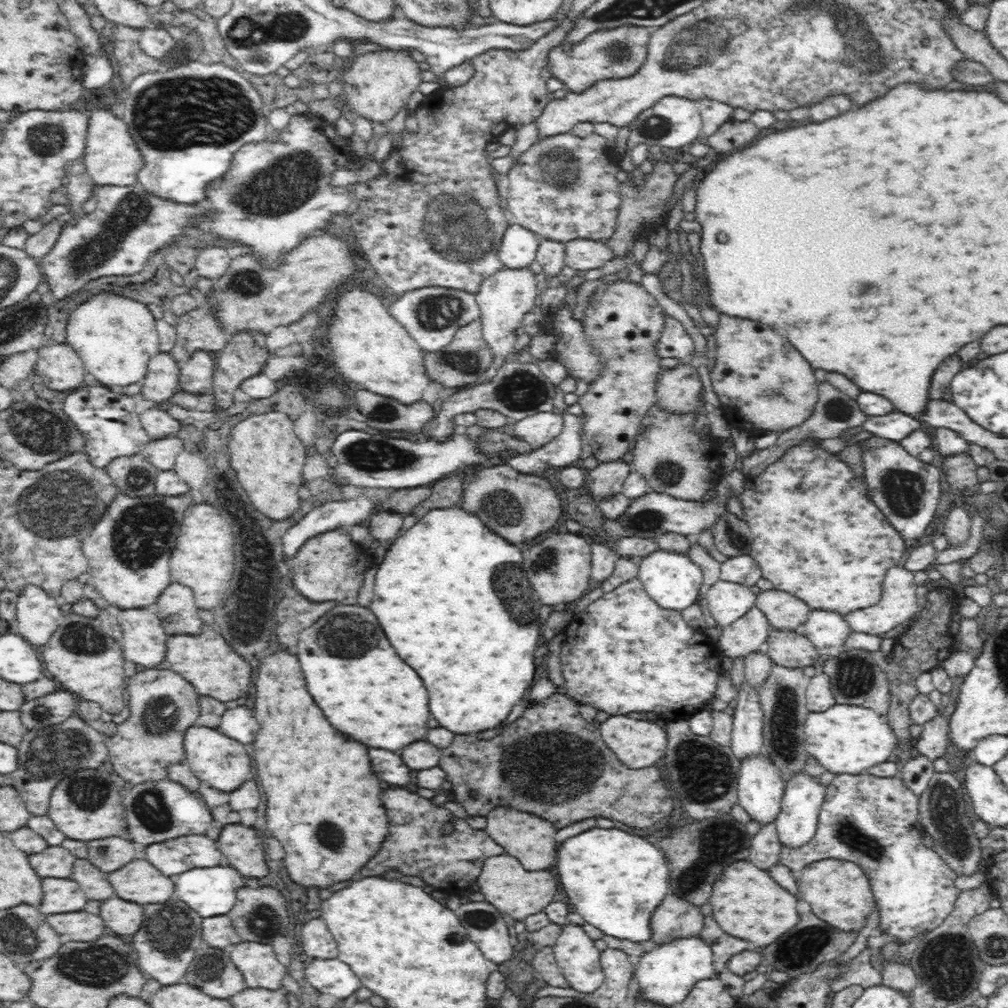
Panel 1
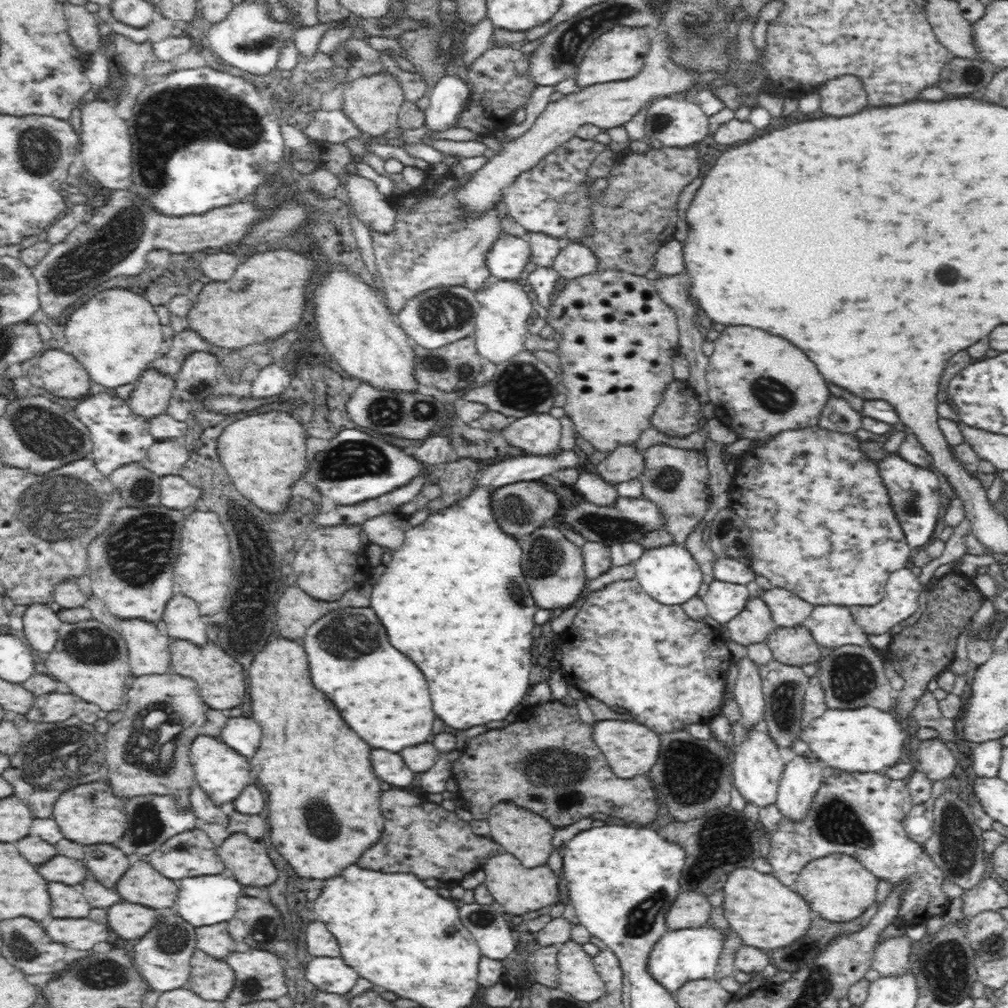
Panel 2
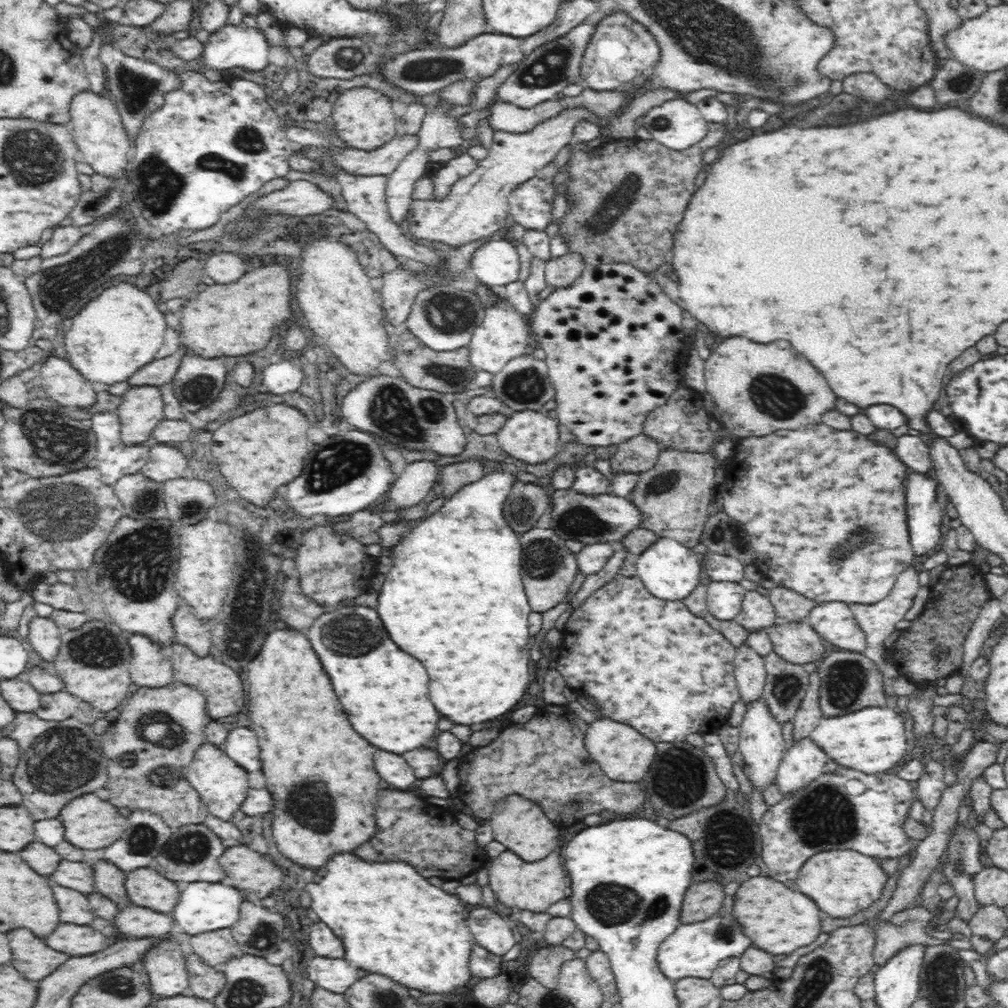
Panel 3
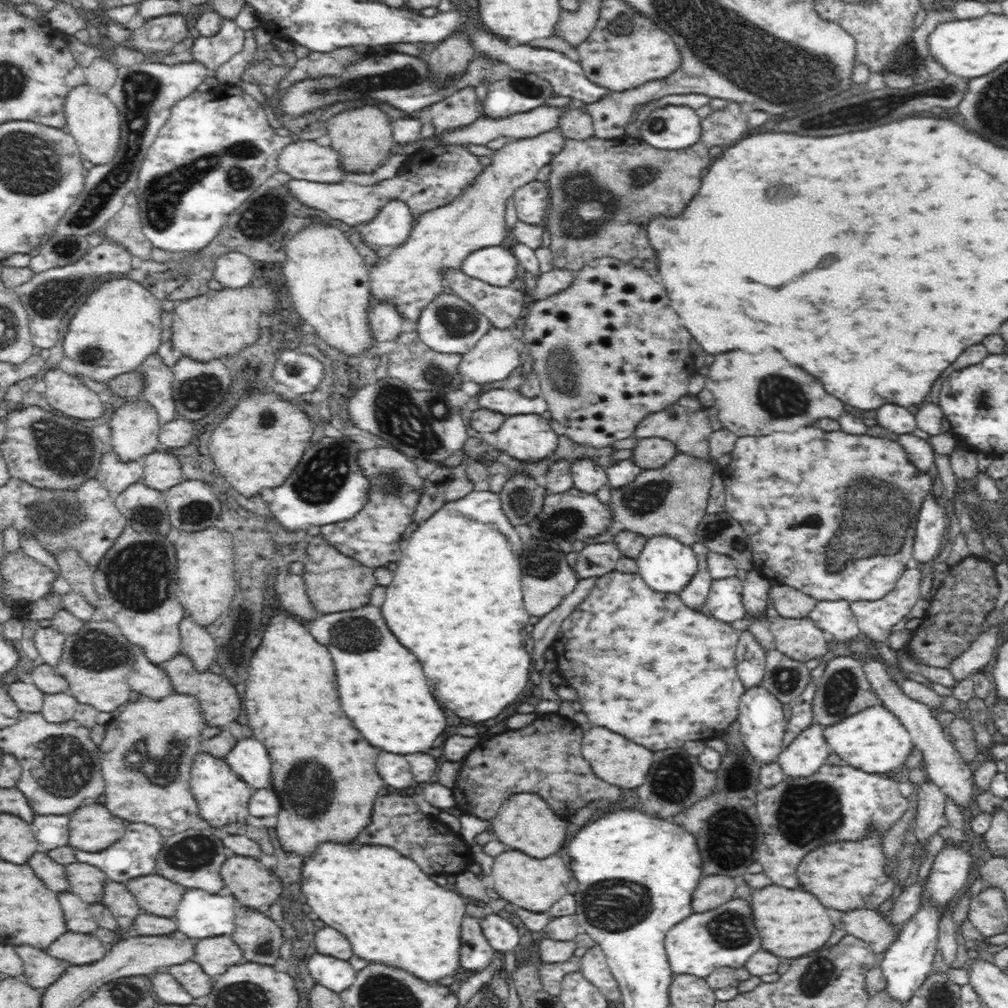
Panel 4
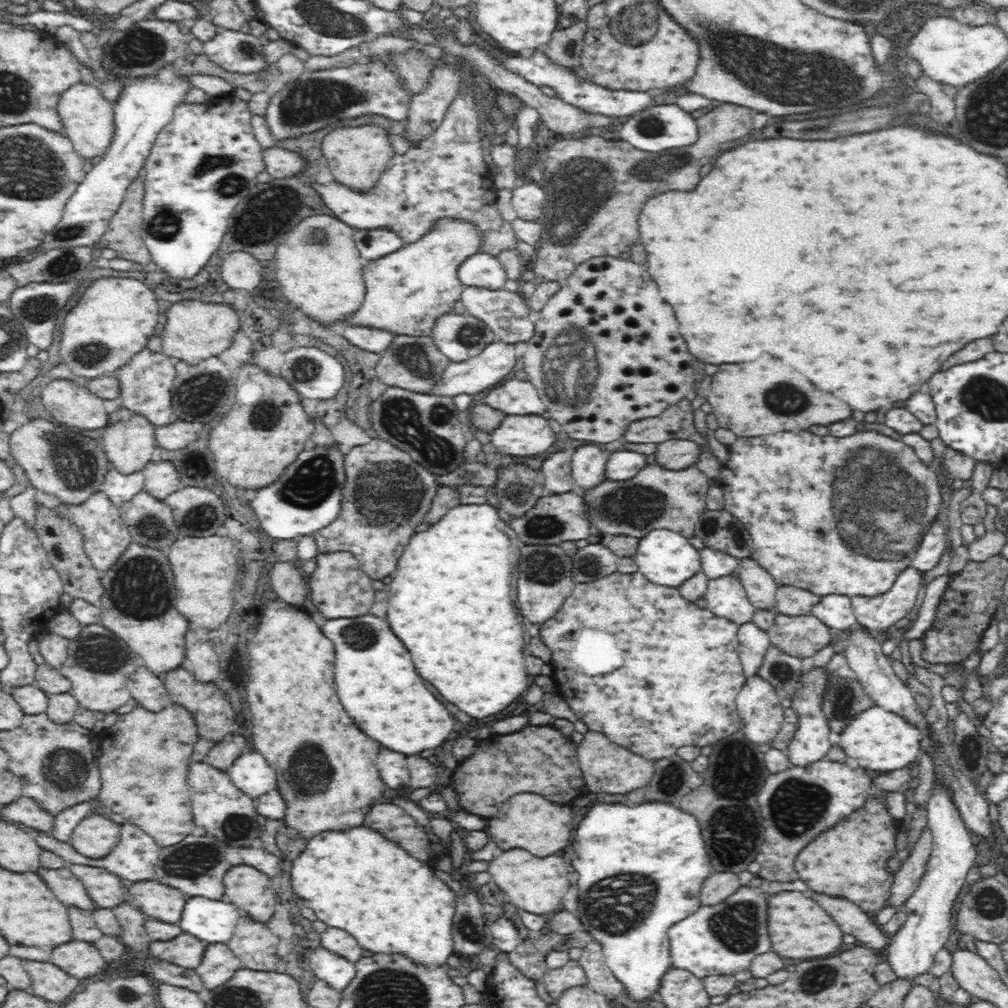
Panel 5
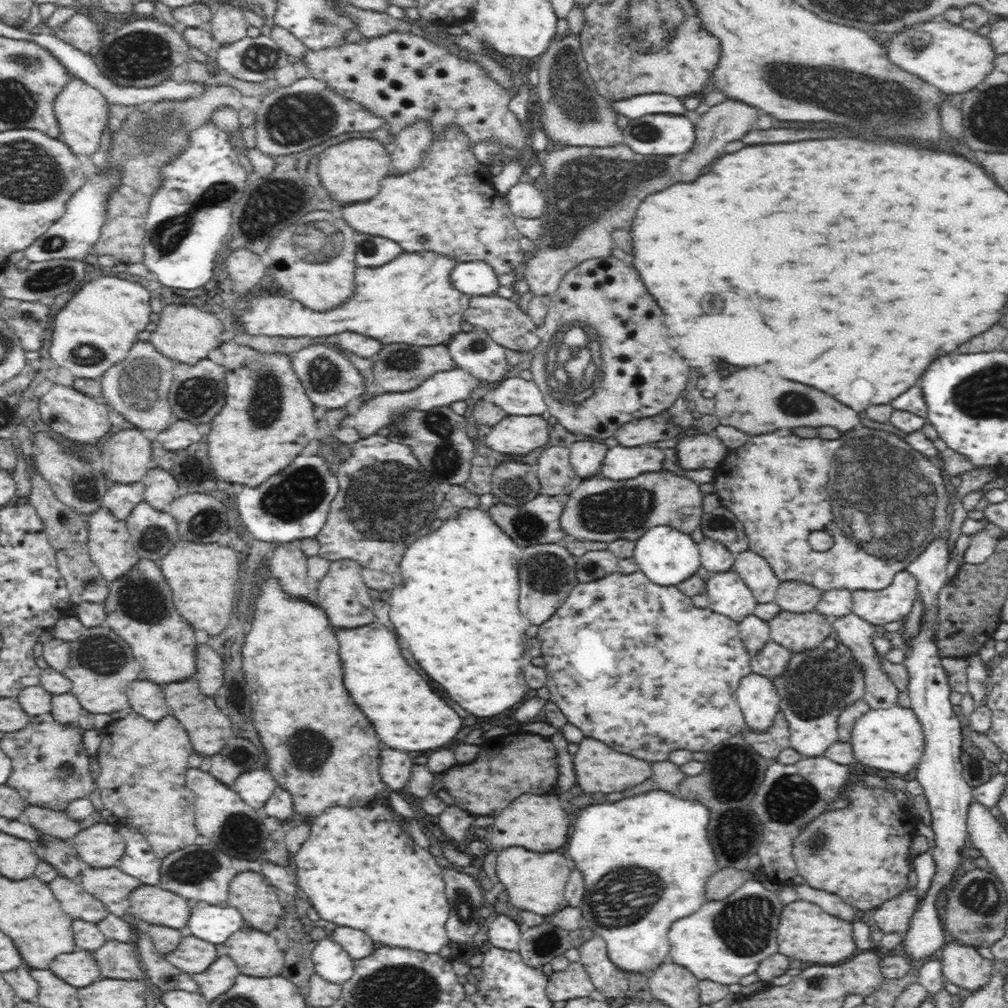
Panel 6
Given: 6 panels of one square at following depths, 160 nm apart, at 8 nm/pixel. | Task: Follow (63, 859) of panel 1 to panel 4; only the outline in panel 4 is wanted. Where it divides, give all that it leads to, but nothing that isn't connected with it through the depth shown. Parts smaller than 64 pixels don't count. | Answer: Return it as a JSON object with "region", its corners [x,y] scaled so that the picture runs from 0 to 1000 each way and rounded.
{"region":[[[79,855],[64,858],[67,874],[71,878],[71,885],[79,889],[83,895],[102,897],[103,881],[109,874],[97,860]]]}

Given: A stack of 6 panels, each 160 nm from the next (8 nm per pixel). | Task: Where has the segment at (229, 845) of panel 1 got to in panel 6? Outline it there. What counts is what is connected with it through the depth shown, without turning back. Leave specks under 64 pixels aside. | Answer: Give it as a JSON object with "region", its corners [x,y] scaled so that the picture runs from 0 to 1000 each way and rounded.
{"region":[[[240,864],[228,874],[224,898],[235,901],[243,919],[270,926],[279,919],[280,909],[284,909],[272,882],[259,866]]]}

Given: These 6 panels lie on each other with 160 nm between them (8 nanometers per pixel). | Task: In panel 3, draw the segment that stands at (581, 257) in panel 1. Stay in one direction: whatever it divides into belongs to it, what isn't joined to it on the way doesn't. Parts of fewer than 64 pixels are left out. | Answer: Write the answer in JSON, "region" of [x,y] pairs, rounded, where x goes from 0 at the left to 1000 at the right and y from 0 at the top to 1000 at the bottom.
{"region":[[[562,251],[541,262],[541,281],[548,286],[563,286],[577,272],[578,264],[574,252]]]}

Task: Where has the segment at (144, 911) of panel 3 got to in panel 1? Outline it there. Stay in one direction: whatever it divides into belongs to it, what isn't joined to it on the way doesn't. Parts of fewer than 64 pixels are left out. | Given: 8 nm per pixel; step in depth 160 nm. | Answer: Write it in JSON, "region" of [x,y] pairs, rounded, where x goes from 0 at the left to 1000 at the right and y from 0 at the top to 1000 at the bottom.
{"region":[[[107,891],[99,896],[99,907],[104,919],[117,929],[135,927],[143,915],[141,898],[116,891]]]}

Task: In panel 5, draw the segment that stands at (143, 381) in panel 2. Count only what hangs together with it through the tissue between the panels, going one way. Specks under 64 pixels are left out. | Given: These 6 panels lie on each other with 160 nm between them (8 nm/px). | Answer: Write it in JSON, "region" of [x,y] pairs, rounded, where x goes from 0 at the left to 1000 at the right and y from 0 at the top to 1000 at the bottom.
{"region":[[[136,411],[129,417],[119,417],[105,424],[101,431],[101,444],[109,462],[119,470],[141,467],[151,456],[151,448],[157,442],[153,426]]]}

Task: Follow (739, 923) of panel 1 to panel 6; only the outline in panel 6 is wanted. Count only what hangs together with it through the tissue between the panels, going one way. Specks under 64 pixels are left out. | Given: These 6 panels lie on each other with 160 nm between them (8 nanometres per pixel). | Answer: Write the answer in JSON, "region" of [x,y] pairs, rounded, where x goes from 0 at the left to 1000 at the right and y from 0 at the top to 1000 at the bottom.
{"region":[[[788,895],[780,899],[772,931],[774,931],[774,944],[778,948],[798,954],[809,954],[810,957],[829,957],[831,954],[843,952],[845,948],[854,944],[849,938],[845,915],[825,909],[817,905],[813,899],[800,895]]]}

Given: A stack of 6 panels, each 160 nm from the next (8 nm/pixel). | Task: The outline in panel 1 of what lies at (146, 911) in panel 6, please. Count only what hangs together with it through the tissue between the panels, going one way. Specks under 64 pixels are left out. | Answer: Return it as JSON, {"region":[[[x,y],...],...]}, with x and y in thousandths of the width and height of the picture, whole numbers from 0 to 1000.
{"region":[[[133,852],[105,868],[118,891],[138,897],[163,897],[174,889],[170,870],[163,869],[147,852]]]}

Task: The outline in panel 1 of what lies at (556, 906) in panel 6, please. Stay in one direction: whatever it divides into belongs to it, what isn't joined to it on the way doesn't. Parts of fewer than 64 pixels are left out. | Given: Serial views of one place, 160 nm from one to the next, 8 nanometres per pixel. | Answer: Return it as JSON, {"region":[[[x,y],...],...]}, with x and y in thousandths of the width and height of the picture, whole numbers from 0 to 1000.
{"region":[[[502,847],[482,853],[474,873],[476,885],[482,889],[482,895],[489,897],[497,906],[508,909],[510,913],[520,913],[523,909],[534,907],[540,899],[550,895],[554,881],[554,875],[546,865],[524,865],[512,851]]]}

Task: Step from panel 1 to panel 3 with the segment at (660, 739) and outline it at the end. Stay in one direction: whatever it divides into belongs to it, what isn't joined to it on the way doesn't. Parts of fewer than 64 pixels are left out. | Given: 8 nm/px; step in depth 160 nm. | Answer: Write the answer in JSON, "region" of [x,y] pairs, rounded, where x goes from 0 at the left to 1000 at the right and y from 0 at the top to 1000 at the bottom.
{"region":[[[599,712],[584,718],[578,737],[586,753],[594,758],[603,772],[619,777],[637,775],[645,764],[652,745],[650,738],[643,736],[639,730],[633,730],[625,720],[619,720],[609,714],[599,714]]]}

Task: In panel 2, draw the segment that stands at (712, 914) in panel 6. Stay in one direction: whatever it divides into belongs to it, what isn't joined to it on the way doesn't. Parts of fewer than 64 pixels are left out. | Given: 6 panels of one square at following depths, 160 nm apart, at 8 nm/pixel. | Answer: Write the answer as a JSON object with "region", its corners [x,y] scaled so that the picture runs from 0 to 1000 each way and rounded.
{"region":[[[702,917],[690,921],[665,923],[653,933],[645,946],[645,952],[643,952],[645,965],[652,974],[667,984],[679,978],[681,974],[708,971],[711,956],[722,931],[724,927]]]}

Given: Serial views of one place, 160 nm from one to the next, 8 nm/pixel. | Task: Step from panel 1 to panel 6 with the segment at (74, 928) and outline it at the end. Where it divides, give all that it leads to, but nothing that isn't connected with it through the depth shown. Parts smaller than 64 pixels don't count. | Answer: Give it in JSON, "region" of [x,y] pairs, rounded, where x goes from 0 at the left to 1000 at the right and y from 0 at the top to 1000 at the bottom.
{"region":[[[77,941],[71,946],[56,948],[49,956],[49,962],[69,979],[83,981],[101,971],[99,959],[89,944]]]}

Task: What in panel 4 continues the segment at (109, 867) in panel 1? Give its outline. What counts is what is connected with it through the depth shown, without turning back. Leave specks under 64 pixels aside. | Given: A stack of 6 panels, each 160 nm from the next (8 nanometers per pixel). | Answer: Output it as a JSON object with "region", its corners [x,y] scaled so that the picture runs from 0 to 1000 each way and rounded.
{"region":[[[108,874],[105,877],[101,895],[109,902],[112,910],[116,913],[118,926],[127,925],[129,929],[138,929],[133,924],[133,915],[143,903],[138,900],[135,892],[119,875]]]}

